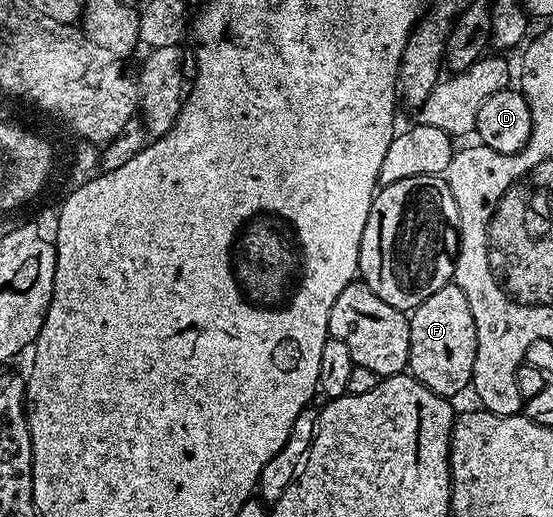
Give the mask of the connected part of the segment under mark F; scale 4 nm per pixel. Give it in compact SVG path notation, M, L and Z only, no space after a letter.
M446 284L437 294L429 294L421 306L414 308L409 319L407 368L410 375L438 396L455 398L458 392L468 391L477 354L477 330L473 326L469 301L458 284Z

